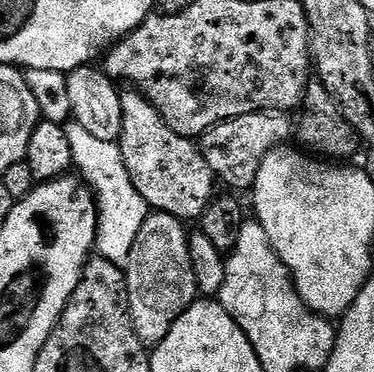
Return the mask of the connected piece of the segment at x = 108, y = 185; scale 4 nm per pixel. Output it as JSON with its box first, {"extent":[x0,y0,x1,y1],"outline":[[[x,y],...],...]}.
{"extent":[64,119,150,266],"outline":[[[73,119],[64,124],[64,132],[66,138],[69,139],[73,166],[96,198],[99,219],[96,226],[95,250],[101,258],[110,260],[112,264],[125,266],[129,259],[130,249],[134,247],[134,240],[150,214],[149,205],[134,187],[117,142],[103,141],[91,136]]]}

